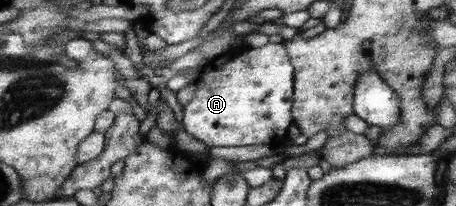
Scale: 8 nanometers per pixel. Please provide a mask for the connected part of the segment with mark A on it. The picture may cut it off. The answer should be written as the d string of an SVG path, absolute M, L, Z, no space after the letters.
M267 43L262 47L256 49L247 49L242 48L236 50L235 52L227 52L227 57L229 60L226 61L226 64L218 64L214 66L214 60L205 64L201 71L199 72L197 79L193 82L196 88L193 98L183 107L183 116L182 124L188 134L192 137L200 140L208 147L234 147L234 146L251 146L251 145L264 145L270 148L275 147L278 143L287 137L287 132L291 128L291 124L295 123L293 109L294 109L294 92L295 92L295 67L292 62L291 55L287 51L285 43Z

